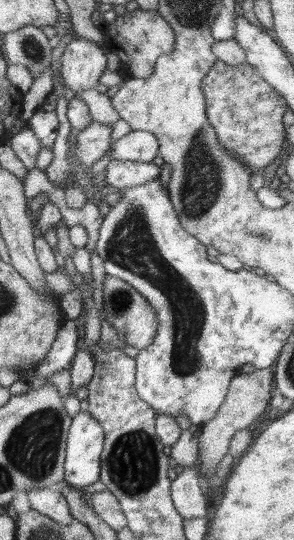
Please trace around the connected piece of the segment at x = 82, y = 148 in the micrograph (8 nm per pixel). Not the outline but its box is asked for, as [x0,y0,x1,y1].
[71,122,112,168]

